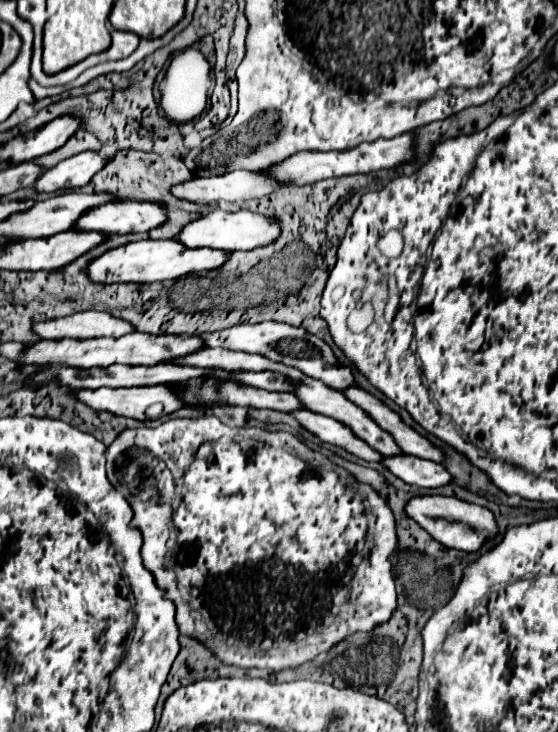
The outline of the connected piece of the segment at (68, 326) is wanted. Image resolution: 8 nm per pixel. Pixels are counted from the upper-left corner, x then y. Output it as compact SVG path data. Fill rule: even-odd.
M96 310L76 312L72 316L34 324L34 332L46 340L62 340L62 338L88 340L88 338L104 338L104 336L120 338L134 330L136 328L130 322Z

